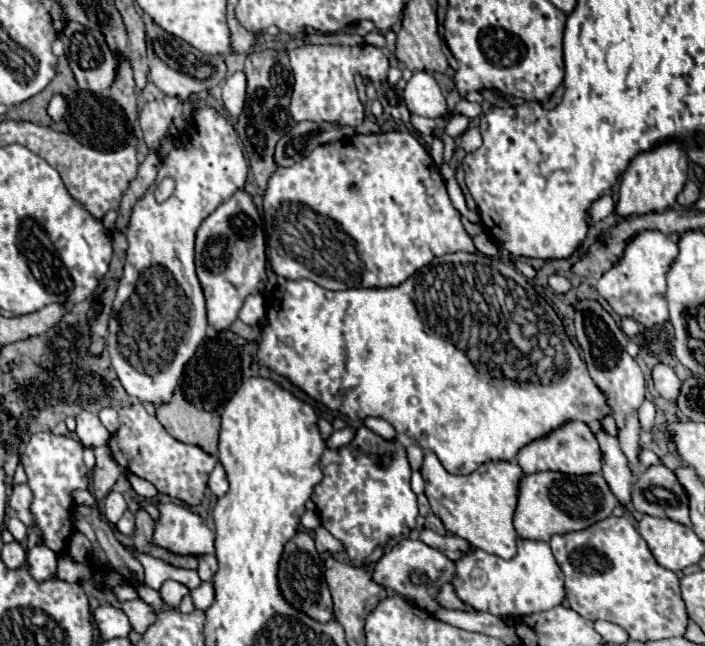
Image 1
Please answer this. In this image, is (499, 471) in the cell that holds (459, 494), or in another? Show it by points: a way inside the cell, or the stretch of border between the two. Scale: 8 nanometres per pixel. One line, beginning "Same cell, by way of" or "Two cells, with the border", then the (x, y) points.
Same cell, by way of (460, 499), (495, 509)

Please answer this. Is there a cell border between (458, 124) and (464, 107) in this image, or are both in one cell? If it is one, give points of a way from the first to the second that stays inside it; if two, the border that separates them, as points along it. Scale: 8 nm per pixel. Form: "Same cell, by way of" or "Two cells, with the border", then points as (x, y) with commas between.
Two cells, with the border (448, 118), (457, 115), (462, 115), (467, 116), (470, 119)

